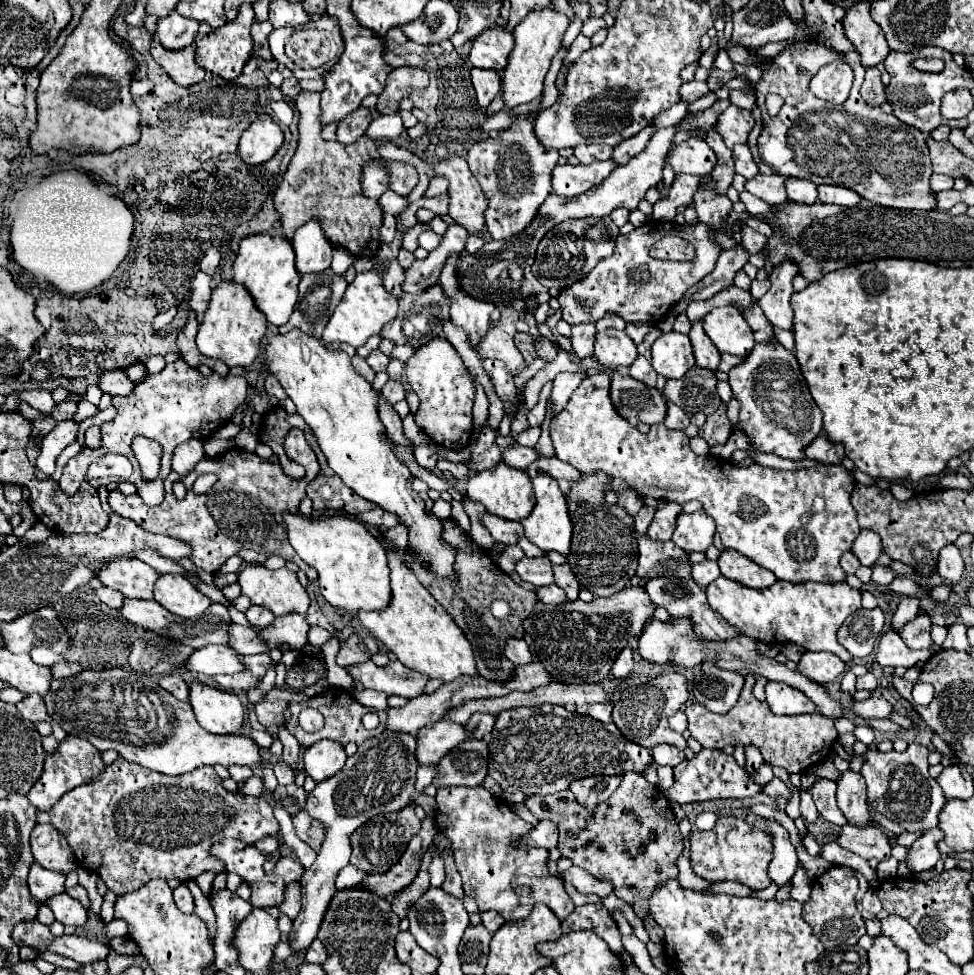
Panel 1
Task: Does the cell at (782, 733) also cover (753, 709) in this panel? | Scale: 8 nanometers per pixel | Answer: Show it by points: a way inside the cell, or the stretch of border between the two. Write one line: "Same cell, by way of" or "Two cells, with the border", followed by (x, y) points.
Same cell, by way of (761, 729)

